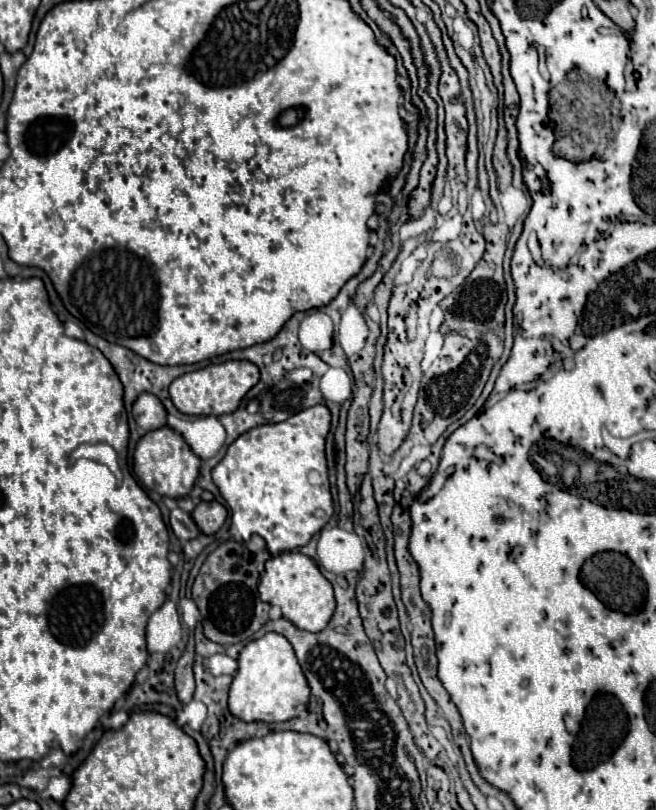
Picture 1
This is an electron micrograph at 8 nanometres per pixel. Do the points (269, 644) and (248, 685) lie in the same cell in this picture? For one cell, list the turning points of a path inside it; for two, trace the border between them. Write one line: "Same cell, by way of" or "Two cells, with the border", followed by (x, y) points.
Same cell, by way of (263, 665)

